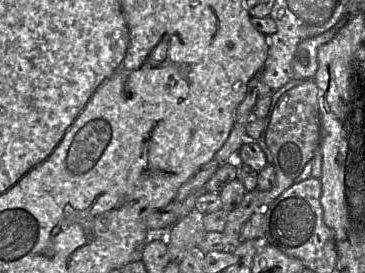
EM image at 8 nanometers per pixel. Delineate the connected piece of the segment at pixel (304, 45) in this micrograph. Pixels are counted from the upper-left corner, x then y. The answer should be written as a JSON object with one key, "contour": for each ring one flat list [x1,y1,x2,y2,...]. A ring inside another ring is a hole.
{"contour":[[346,16,326,32,299,43,291,64,292,79,307,80,314,78,318,68,317,54,319,47,332,40,348,19,349,17]]}

